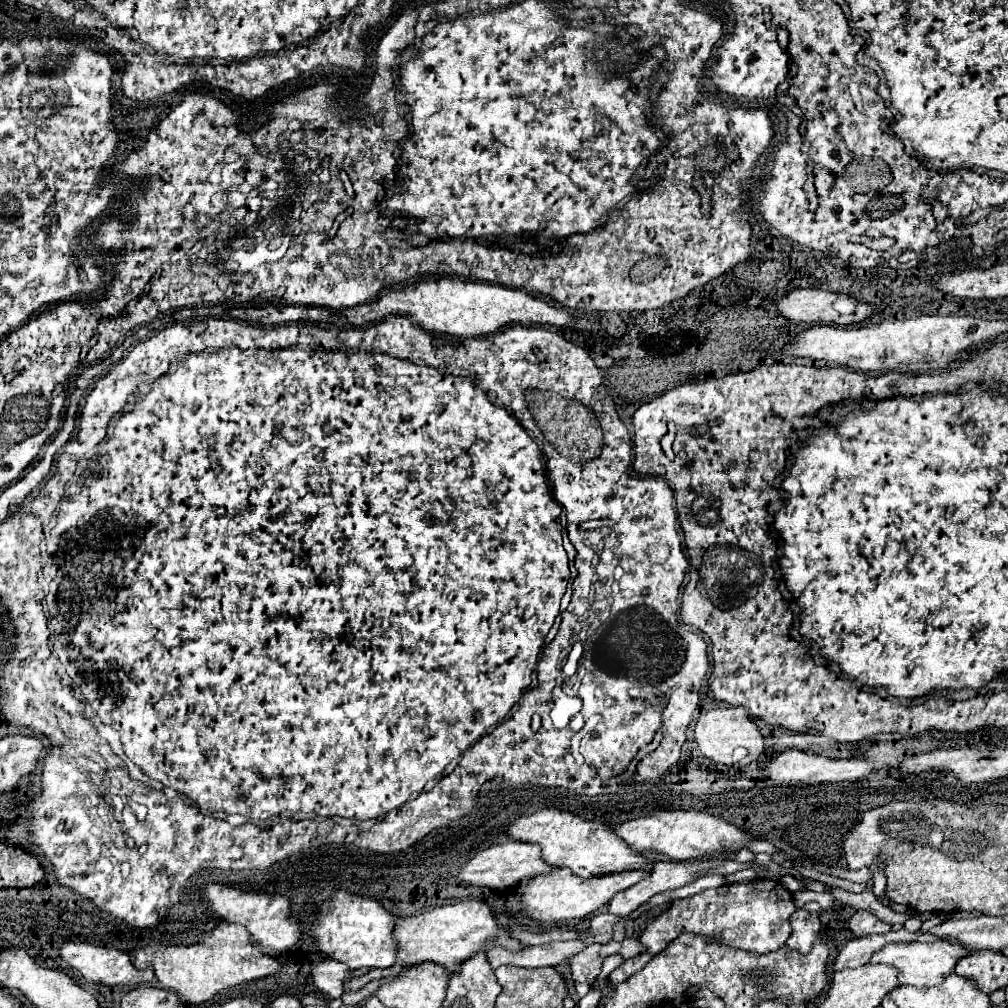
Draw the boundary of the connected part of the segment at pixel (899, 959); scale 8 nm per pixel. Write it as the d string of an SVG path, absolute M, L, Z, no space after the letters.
M945 940L935 942L905 942L905 944L887 944L885 948L873 952L869 964L889 964L899 970L899 984L903 986L935 986L941 984L941 980L953 972L959 958L965 956L967 950L957 948L955 944L949 944Z

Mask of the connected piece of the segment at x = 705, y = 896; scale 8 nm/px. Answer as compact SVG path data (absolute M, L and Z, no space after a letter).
M755 878L747 884L745 882L725 884L715 890L705 890L695 896L675 900L669 906L669 910L665 910L663 914L659 914L657 918L653 918L645 924L645 928L639 936L639 940L647 948L645 956L637 956L633 960L623 962L609 974L609 980L613 984L617 984L617 982L623 982L625 978L629 978L635 970L645 966L649 956L655 956L657 952L665 950L665 946L671 940L675 940L675 936L679 936L681 932L703 934L703 936L721 940L727 946L749 950L749 952L759 952L759 954L779 950L791 934L789 916L793 914L793 910L795 910L793 894L781 882L759 880L759 878Z

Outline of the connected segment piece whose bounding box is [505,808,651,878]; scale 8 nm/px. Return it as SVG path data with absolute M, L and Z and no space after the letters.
M543 808L535 814L521 816L513 820L505 834L519 842L531 842L541 848L541 856L551 866L565 866L571 872L575 872L581 878L611 874L611 872L623 872L631 868L651 870L651 864L635 850L631 850L619 836L615 836L607 826L583 820L571 812L563 812L557 808Z

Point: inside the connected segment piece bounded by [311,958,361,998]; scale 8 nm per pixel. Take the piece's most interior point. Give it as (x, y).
(329, 974)

